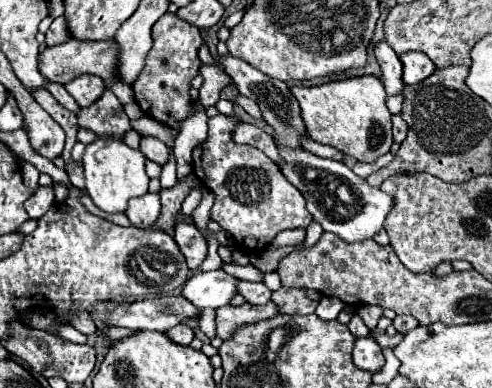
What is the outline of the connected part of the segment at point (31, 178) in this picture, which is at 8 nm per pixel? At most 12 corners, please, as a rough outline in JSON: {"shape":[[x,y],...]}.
{"shape":[[22,161],[22,177],[30,189],[38,189],[38,169]]}

